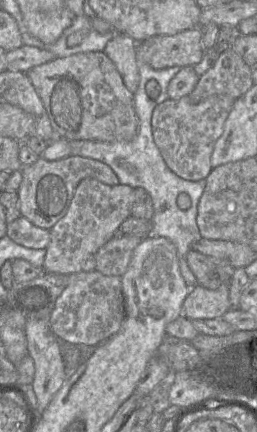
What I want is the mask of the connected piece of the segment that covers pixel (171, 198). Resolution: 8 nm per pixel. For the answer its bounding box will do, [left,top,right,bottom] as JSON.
[69,60,206,288]

